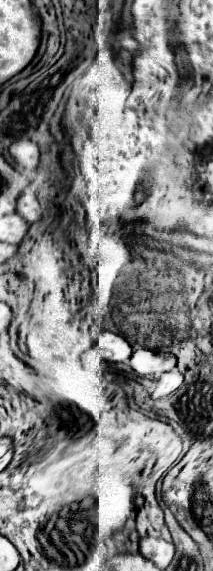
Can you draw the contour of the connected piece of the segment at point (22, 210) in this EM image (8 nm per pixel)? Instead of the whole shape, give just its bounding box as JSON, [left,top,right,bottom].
[18,191,44,223]

